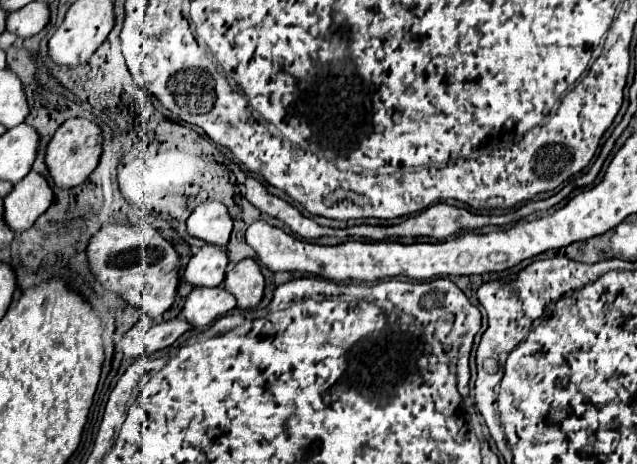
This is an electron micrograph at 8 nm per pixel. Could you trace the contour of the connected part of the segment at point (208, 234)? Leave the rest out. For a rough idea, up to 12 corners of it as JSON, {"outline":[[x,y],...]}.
{"outline":[[205,201],[187,229],[211,245],[227,245],[233,229],[221,201]]}

